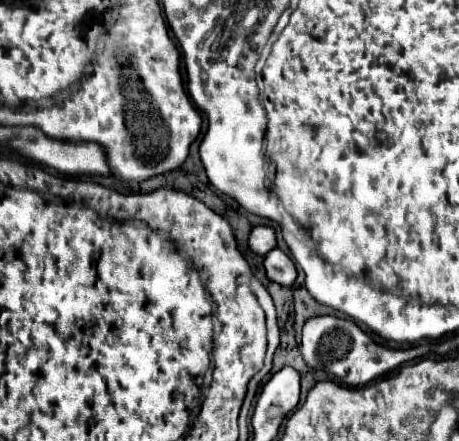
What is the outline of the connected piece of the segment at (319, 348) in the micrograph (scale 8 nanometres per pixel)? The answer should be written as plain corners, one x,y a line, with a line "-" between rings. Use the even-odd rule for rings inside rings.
314,316
302,328
300,350
302,350
304,362
310,368
322,370
348,386
364,386
364,384
384,376
386,372
398,368
400,364
404,364
408,360
430,354
432,346
420,344
410,350
392,350
392,348
376,344
352,320
344,320
344,318
336,318
336,316

